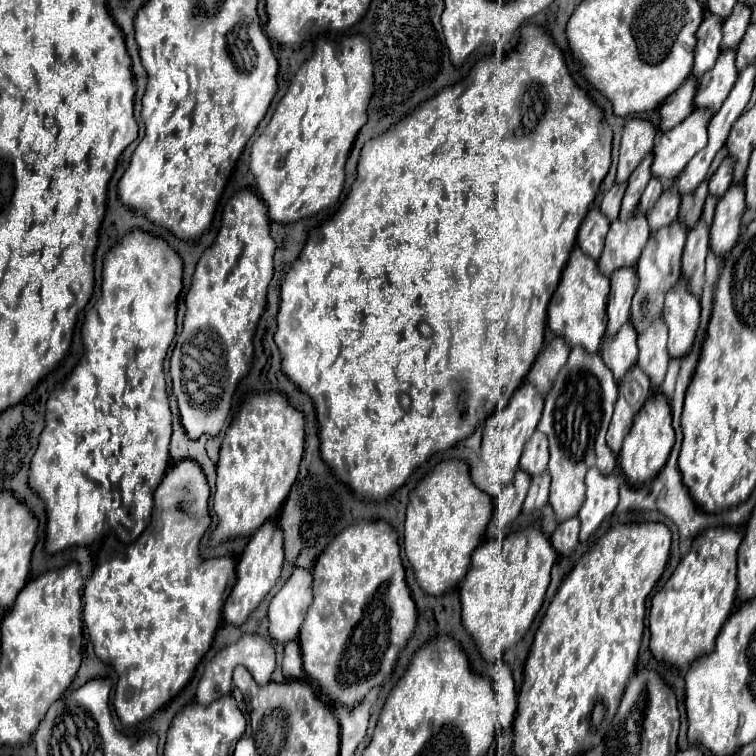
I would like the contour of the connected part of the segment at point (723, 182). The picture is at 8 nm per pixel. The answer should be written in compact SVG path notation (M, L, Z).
M724 158L724 162L718 166L718 170L714 172L714 176L710 178L710 194L716 198L722 198L724 192L728 190L728 186L732 184L732 176L734 176L734 158Z

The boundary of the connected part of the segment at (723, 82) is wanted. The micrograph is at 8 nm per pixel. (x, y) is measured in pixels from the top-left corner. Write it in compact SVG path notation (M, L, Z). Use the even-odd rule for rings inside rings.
M722 50L720 58L716 60L716 66L708 70L704 78L700 78L694 106L710 108L714 112L722 106L738 76L738 70L734 66L734 56L736 56L736 50Z

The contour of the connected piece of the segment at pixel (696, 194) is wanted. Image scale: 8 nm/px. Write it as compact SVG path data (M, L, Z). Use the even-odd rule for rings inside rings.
M704 180L692 194L688 194L688 196L682 198L678 220L684 222L686 228L692 228L698 222L706 196L708 196L708 180Z

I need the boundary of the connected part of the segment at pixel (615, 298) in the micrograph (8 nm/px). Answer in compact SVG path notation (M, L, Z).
M636 268L616 270L610 278L610 302L608 302L608 328L606 336L616 334L616 330L630 320L630 302L636 292L638 278Z

